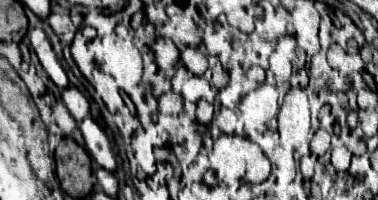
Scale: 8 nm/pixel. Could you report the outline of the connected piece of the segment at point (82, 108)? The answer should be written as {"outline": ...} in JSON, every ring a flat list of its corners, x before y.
{"outline":[[67,87,61,91,61,101,67,107,67,111,71,113,71,117,75,121,81,121,81,117,85,117,89,113,89,101,83,93,79,93,75,87]]}

